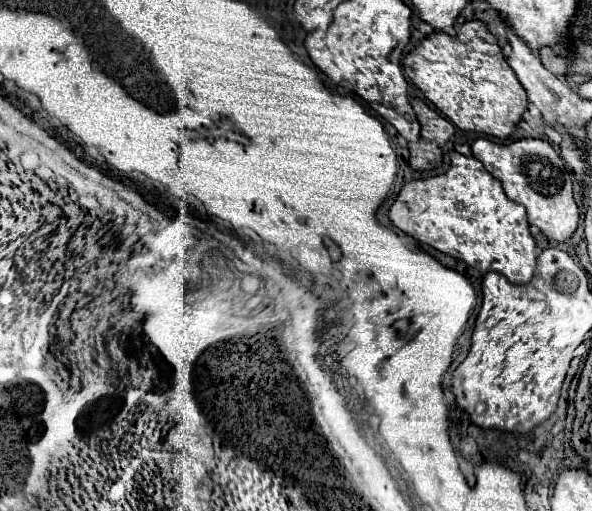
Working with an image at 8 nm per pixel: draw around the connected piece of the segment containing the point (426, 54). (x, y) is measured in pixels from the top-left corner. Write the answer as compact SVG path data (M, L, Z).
M482 21L454 25L456 35L434 31L420 39L404 57L406 77L462 131L478 131L492 137L508 137L526 111L526 91L506 63L494 35Z

